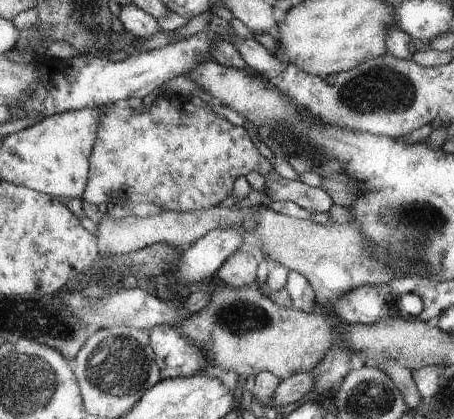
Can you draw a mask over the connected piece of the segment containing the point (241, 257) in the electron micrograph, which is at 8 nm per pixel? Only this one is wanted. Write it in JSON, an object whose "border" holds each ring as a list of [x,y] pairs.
{"border":[[[237,249],[223,262],[215,272],[221,283],[235,288],[250,286],[257,279],[258,255]]]}

